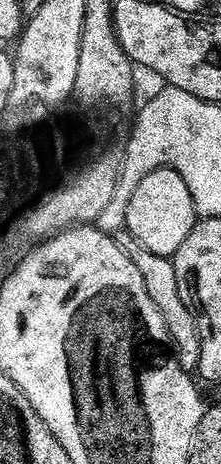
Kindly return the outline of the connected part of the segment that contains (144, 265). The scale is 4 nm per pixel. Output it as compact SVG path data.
M120 231L114 234L114 239L121 247L121 251L125 251L125 255L129 255L129 259L133 259L137 271L141 271L141 279L145 279L145 288L149 291L153 303L157 303L157 311L161 311L161 319L165 319L167 330L173 342L173 352L178 357L181 367L186 373L198 374L201 363L199 332L189 307L185 307L185 303L181 300L181 290L177 287L177 271L174 260L170 257L153 255L153 251L149 251L141 243L137 243L135 236L129 232Z

